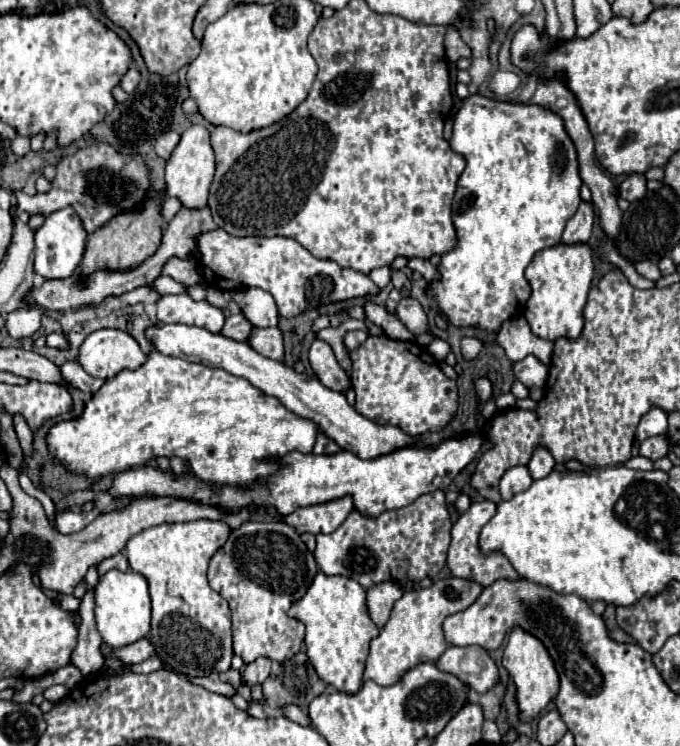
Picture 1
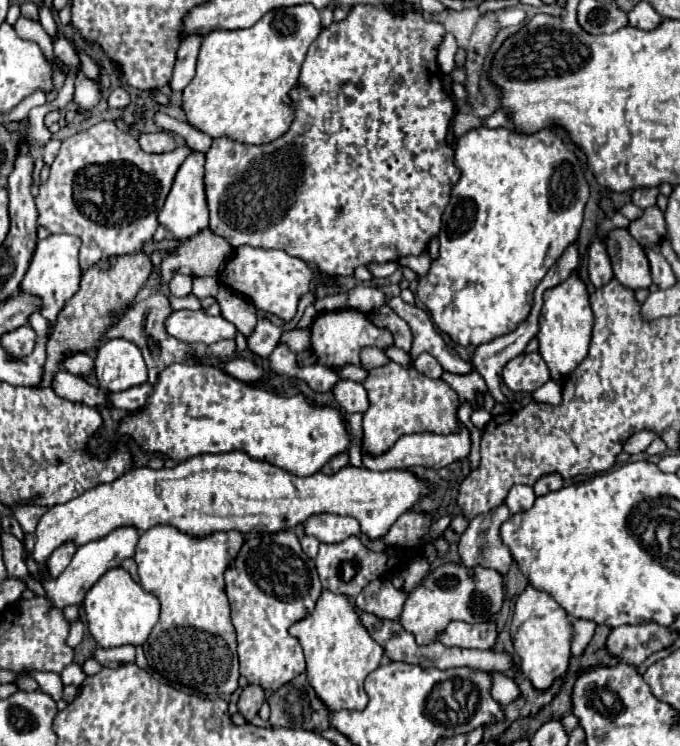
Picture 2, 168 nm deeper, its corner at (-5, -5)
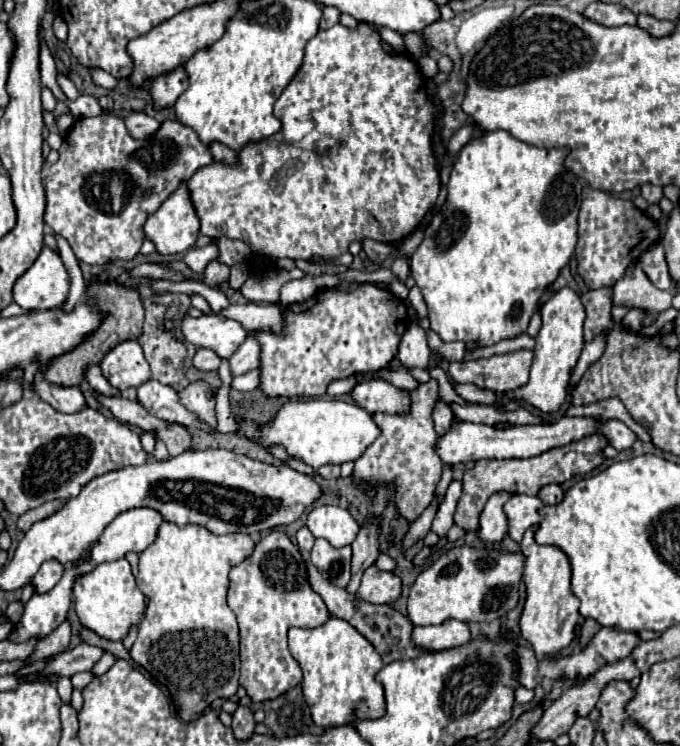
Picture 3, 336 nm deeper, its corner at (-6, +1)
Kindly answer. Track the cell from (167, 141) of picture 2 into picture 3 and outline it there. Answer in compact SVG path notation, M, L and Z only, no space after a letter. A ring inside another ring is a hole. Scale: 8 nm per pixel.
M132 112L124 122L126 122L130 136L136 140L148 138L148 134L156 134L156 130L160 128L160 122L144 112Z

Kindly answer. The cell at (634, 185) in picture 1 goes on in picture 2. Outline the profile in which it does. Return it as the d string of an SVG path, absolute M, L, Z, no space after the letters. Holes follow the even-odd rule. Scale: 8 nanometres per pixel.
M637 188L637 190L633 190L631 202L645 210L645 208L655 206L655 202L657 202L657 194L659 194L657 188Z

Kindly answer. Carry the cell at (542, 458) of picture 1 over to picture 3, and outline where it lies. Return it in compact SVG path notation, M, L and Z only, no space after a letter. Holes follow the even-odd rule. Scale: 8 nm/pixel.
M548 484L548 486L540 488L538 496L540 496L540 500L544 504L558 504L562 500L562 496L564 496L564 490L558 484Z

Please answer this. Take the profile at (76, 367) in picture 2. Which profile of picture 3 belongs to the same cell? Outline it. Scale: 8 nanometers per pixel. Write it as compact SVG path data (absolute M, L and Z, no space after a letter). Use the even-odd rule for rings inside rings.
M96 364L96 366L88 366L88 370L86 370L84 376L86 376L86 382L88 382L96 392L100 392L100 394L108 394L108 396L118 396L118 394L120 394L120 392L118 392L116 388L112 388L110 382L102 376L98 364Z

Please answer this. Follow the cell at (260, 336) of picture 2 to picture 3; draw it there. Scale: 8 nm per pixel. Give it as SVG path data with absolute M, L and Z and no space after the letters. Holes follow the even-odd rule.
M248 332L242 346L230 358L230 372L238 376L258 366L260 366L260 342L256 342L256 332Z

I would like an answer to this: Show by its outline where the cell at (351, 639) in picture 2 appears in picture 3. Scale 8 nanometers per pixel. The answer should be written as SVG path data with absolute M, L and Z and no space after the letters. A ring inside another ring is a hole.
M330 616L322 626L318 628L292 628L288 630L288 646L292 656L302 666L304 678L302 678L302 692L310 706L312 720L318 726L344 726L350 724L356 718L380 718L384 714L384 688L374 680L376 672L384 666L380 654L376 654L376 648L348 622L342 618Z

